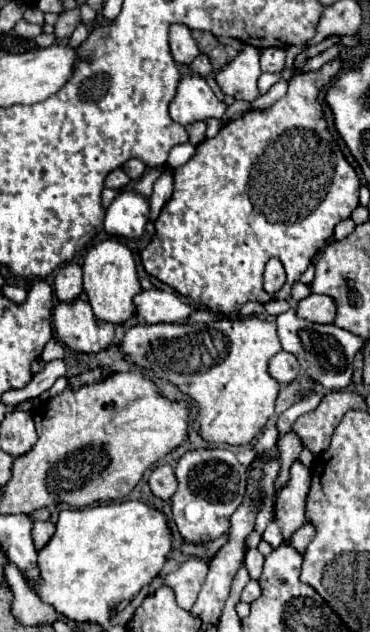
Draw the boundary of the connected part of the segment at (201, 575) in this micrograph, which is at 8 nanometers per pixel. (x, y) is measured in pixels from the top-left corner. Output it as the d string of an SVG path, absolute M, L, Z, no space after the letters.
M190 558L176 572L170 572L166 576L158 576L152 580L154 588L168 586L174 590L178 606L185 610L190 610L197 600L202 582L206 580L208 564L202 558Z

